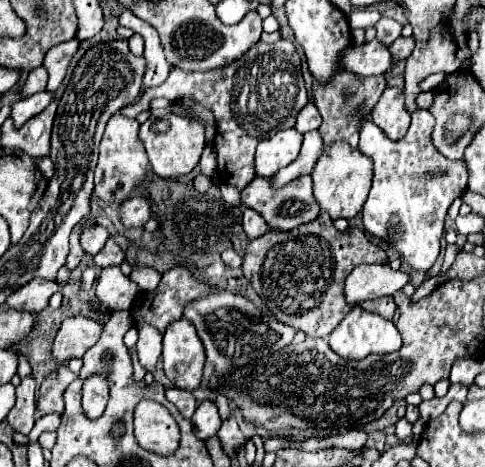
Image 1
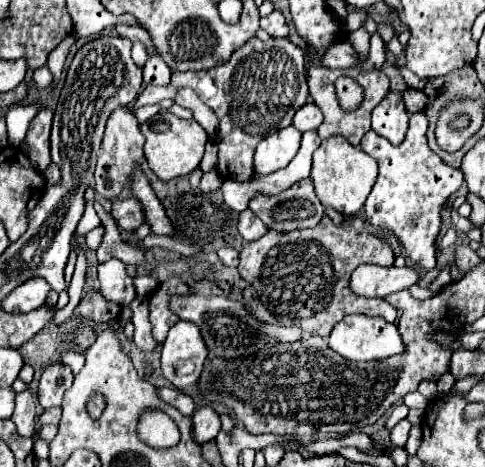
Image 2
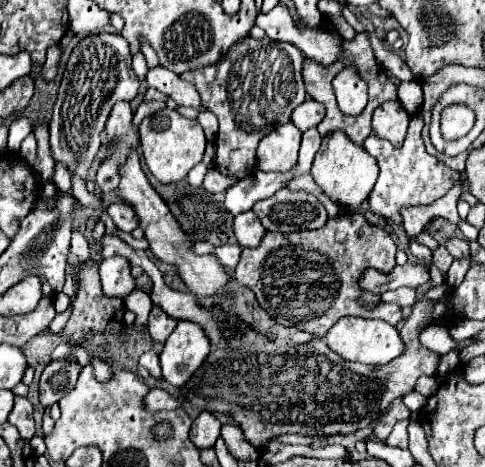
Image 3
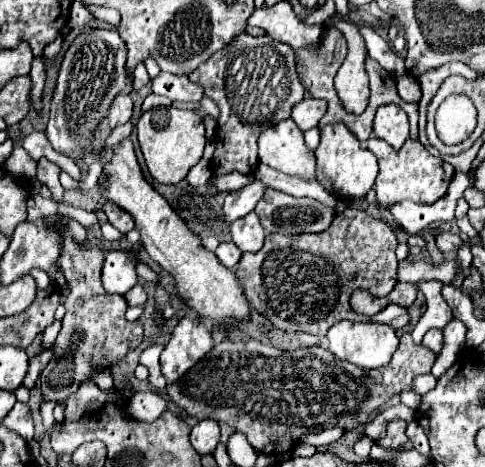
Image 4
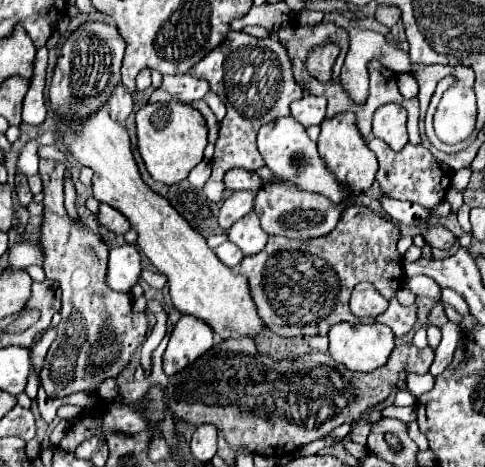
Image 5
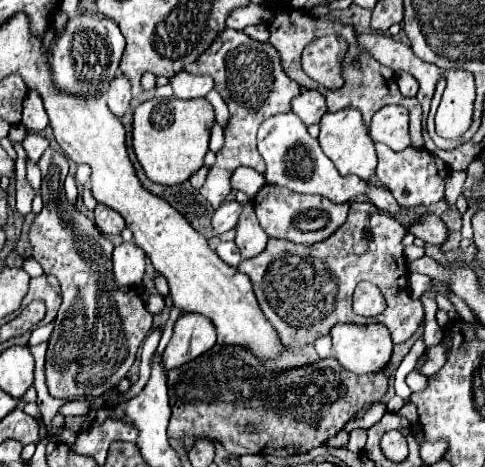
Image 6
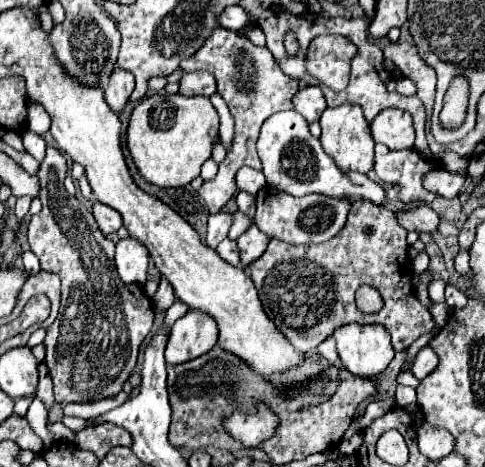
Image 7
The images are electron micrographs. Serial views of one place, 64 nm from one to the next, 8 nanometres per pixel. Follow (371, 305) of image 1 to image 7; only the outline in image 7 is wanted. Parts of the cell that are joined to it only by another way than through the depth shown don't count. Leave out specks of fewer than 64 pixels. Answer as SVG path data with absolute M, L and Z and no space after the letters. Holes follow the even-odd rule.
M368 200L352 202L352 210L348 214L346 226L328 242L318 246L294 246L282 240L270 240L266 252L246 266L246 274L250 274L264 312L276 324L276 328L286 336L286 340L300 352L314 350L322 340L326 340L338 326L356 322L356 324L382 324L392 334L394 350L408 348L418 336L430 332L434 328L434 320L430 312L420 304L414 292L414 274L412 262L408 256L406 230L398 224L394 212L388 208L376 206ZM362 282L374 282L374 288L384 298L384 310L376 314L362 314L356 310L354 292Z

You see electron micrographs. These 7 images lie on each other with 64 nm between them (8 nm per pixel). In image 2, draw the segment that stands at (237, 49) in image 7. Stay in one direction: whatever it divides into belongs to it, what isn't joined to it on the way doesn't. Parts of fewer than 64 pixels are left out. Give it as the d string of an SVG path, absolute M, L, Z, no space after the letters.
M252 38L222 66L202 72L172 72L170 84L146 86L130 110L134 112L140 106L174 98L180 88L192 88L220 120L216 134L218 174L224 176L224 180L248 180L248 176L254 174L252 156L258 142L264 138L264 134L290 126L292 116L308 98L304 52L288 38L270 38L266 42Z

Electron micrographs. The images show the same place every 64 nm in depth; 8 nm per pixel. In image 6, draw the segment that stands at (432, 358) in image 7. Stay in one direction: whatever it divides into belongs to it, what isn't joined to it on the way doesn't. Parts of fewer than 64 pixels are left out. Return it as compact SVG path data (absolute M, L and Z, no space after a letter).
M444 338L444 344L436 344L436 346L430 346L426 348L426 354L428 354L428 360L426 364L422 366L422 374L424 376L432 376L434 372L438 372L446 360L446 354L448 354L448 348L452 346L452 340Z

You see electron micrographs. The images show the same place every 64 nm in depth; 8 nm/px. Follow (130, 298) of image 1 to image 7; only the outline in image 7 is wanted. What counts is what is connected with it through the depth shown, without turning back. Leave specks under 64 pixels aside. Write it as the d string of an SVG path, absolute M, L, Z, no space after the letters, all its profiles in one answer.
M134 238L116 244L116 270L124 284L144 284L148 268L148 250Z

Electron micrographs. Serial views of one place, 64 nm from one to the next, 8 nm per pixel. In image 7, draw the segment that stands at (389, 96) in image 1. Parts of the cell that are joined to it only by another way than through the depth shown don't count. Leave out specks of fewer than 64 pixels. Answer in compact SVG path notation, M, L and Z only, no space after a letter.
M386 108L380 112L372 124L372 138L378 144L384 144L392 150L404 150L412 148L414 144L414 128L412 128L412 116L406 110L400 108Z

